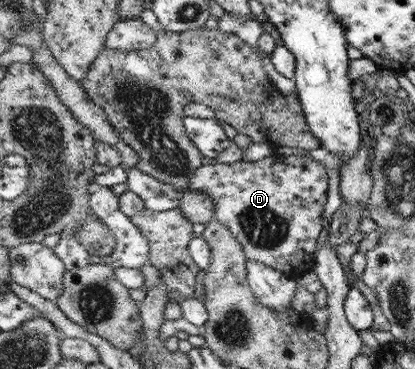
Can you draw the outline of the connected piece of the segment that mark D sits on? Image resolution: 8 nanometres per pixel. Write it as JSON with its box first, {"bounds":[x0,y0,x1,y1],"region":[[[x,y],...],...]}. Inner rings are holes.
{"bounds":[187,155,327,280],"region":[[[270,155],[255,162],[241,160],[229,164],[201,165],[190,178],[187,191],[205,191],[213,197],[216,204],[214,221],[218,220],[234,233],[249,260],[278,269],[294,280],[314,267],[315,242],[323,230],[321,212],[327,204],[327,172],[323,163],[313,157],[303,160],[297,155]]]}

